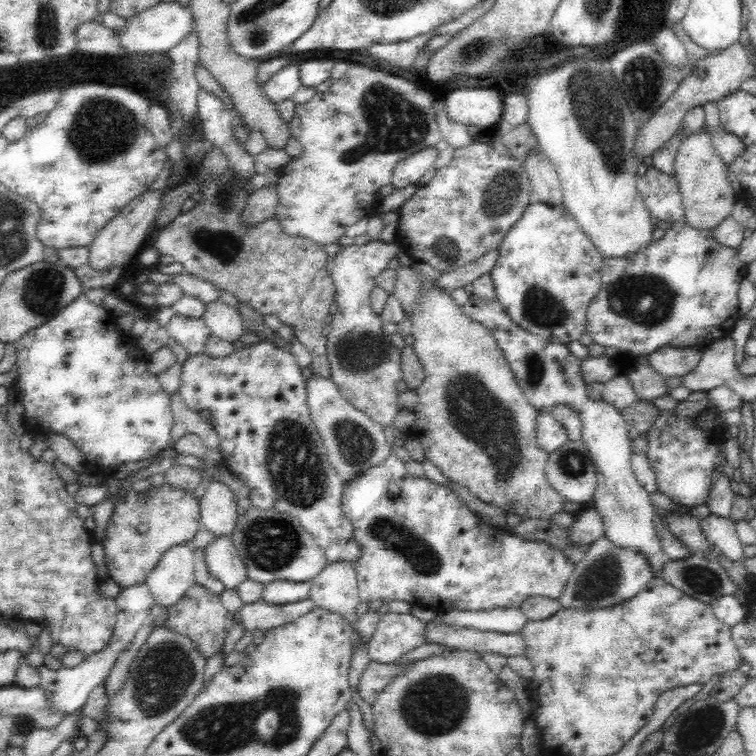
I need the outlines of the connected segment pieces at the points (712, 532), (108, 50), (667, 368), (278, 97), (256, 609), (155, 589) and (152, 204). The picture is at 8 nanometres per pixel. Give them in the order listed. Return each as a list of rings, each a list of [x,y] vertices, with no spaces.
[[[710,513],[706,518],[699,519],[702,532],[712,544],[712,549],[730,560],[745,558],[742,548],[745,546],[736,534],[735,521]]]
[[[92,20],[78,24],[75,35],[77,48],[82,53],[112,56],[126,53],[119,45],[114,31],[104,27],[98,21]]]
[[[697,346],[663,347],[647,357],[654,371],[658,371],[664,377],[673,377],[692,372],[700,362],[703,352],[704,349]]]
[[[290,63],[274,74],[268,82],[265,82],[262,85],[262,90],[277,105],[286,99],[290,99],[302,86],[299,77],[299,65]]]
[[[310,597],[285,605],[268,604],[260,598],[256,602],[243,603],[242,608],[233,615],[233,620],[235,623],[240,622],[248,631],[257,628],[265,632],[296,620],[314,607]]]
[[[187,543],[169,548],[146,576],[145,583],[155,603],[169,607],[182,600],[185,592],[197,584],[194,579],[193,549]]]
[[[146,189],[122,208],[122,211],[97,233],[92,245],[89,246],[90,255],[88,256],[88,262],[95,270],[108,270],[114,266],[129,265],[129,261],[138,256],[141,245],[160,211],[162,196],[162,190]]]

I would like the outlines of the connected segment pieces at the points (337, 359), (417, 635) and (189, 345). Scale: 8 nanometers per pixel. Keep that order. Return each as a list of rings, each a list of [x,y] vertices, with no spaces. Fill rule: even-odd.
[[[371,241],[364,246],[344,246],[340,252],[331,256],[334,257],[334,262],[330,262],[330,272],[337,291],[336,305],[328,320],[330,333],[327,334],[327,354],[328,363],[330,363],[330,378],[336,383],[344,399],[384,428],[393,426],[397,412],[402,409],[398,402],[399,392],[396,389],[396,382],[402,380],[402,350],[394,346],[390,335],[384,334],[382,330],[384,322],[371,307],[371,292],[376,287],[374,278],[388,268],[389,260],[397,257],[398,252],[400,248],[395,242],[391,244]]]
[[[387,611],[367,642],[369,657],[380,663],[394,663],[401,654],[426,643],[423,626],[412,613]]]
[[[174,315],[166,328],[168,335],[180,343],[188,355],[206,355],[206,340],[210,338],[210,332],[203,317],[193,319]]]

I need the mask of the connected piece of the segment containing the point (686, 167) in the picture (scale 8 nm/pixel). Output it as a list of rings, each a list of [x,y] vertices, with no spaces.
[[[690,134],[682,141],[675,156],[673,174],[682,193],[684,222],[690,224],[690,227],[712,231],[726,217],[731,216],[739,198],[738,189],[731,184],[728,165],[718,156],[706,134]]]

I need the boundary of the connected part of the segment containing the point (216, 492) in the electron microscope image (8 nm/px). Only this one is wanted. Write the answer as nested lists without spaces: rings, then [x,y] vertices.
[[[211,481],[207,487],[199,500],[201,524],[218,537],[230,536],[239,517],[236,495],[221,481]]]

